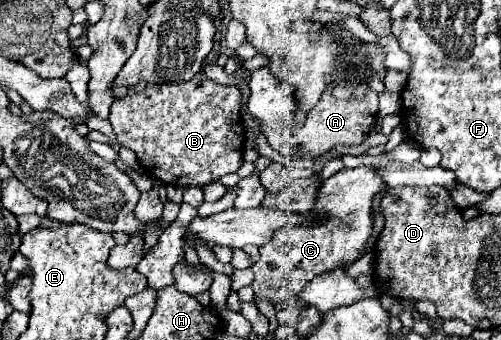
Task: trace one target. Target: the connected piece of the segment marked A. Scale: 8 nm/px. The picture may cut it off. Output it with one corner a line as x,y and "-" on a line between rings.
267,67
257,69
251,73
251,97
249,97
249,113
259,119
263,133
273,149
277,149
281,155
287,157
321,157
329,149
337,145
361,145
365,137
369,135
371,125
377,119
377,93
369,91
363,101
339,101
331,95
331,91
323,93
319,105
311,109
305,123
301,127
295,127
291,121
293,109
295,109
295,97
291,93
291,87
283,83
277,75
273,75

